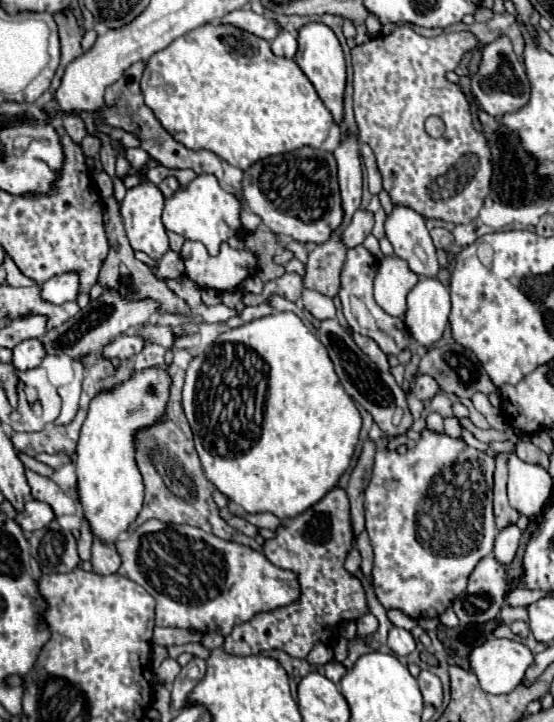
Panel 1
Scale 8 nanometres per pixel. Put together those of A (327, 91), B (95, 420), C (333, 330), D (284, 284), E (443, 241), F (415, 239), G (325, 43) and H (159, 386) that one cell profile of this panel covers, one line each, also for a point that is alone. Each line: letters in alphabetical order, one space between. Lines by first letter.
A G
B H
C
D
E
F

